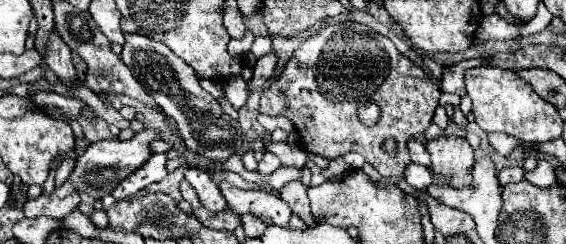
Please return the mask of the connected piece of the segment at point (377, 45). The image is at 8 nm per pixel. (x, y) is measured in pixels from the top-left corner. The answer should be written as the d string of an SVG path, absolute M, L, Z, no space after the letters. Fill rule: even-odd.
M347 20L347 22L327 22L321 32L309 36L309 38L293 52L293 58L287 62L287 66L285 66L281 78L275 80L271 88L263 90L263 94L261 94L261 108L259 108L259 110L261 110L261 114L267 114L267 116L285 116L285 118L289 118L289 120L297 126L297 134L299 134L299 140L301 140L301 148L303 148L303 150L307 150L307 152L311 152L311 154L325 156L325 158L329 158L329 160L339 158L339 156L343 156L343 154L347 154L347 152L359 152L383 178L393 178L393 176L403 174L405 166L409 164L407 140L413 138L413 136L421 136L421 134L425 132L425 128L431 124L433 112L435 112L435 108L439 106L439 94L441 94L441 92L439 92L439 88L435 86L435 82L431 80L431 76L429 76L421 66L417 66L417 64L411 62L407 56L403 56L403 54L395 48L395 44L393 44L389 38L377 34L375 30L371 30L369 26L365 26L365 24L361 24L361 22ZM367 102L377 102L377 104L381 106L381 112L383 112L381 122L379 122L375 128L367 128L367 126L363 126L363 124L357 120L357 108L363 106L363 104L367 104ZM385 138L393 138L393 140L397 142L397 152L395 152L395 154L389 154L389 152L383 150Z

